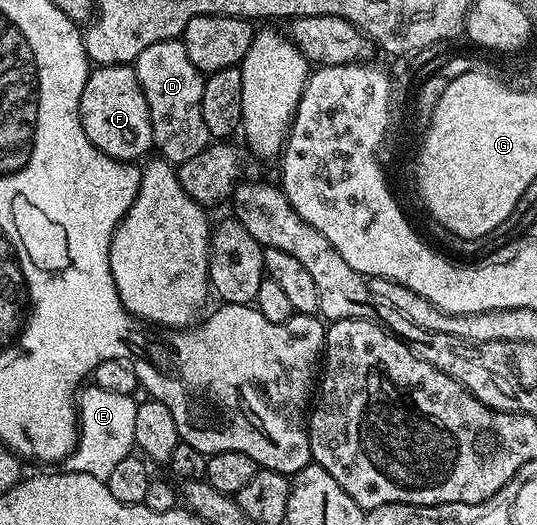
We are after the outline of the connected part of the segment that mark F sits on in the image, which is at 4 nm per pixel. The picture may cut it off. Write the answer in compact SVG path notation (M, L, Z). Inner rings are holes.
M131 64L97 66L91 70L84 93L80 93L80 121L88 141L92 141L100 153L121 163L145 160L154 147L148 101Z

